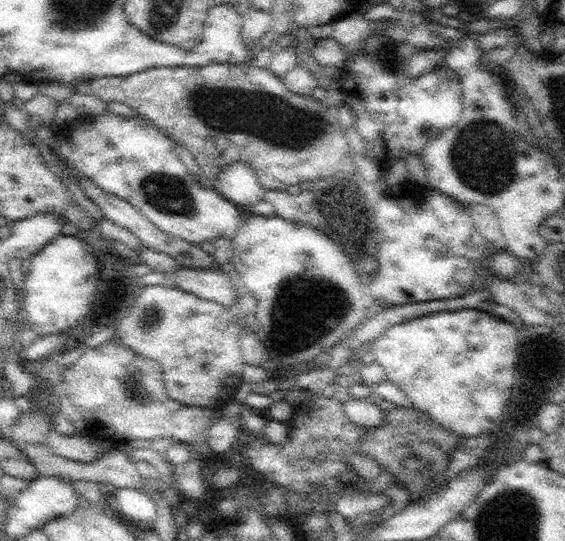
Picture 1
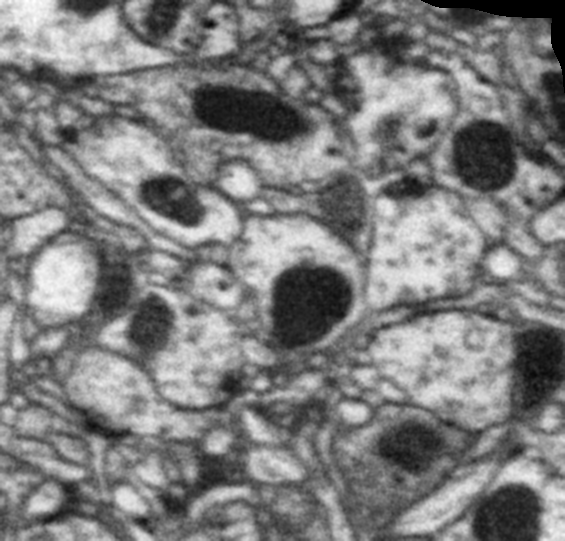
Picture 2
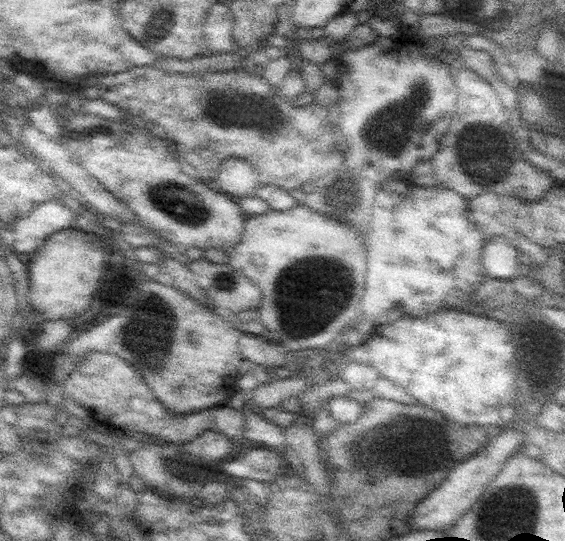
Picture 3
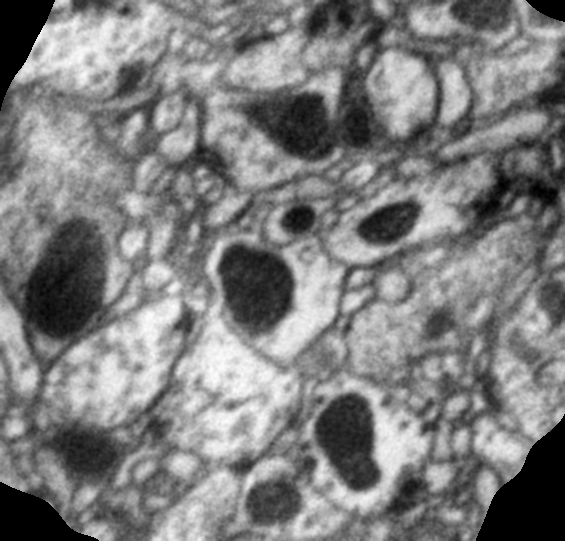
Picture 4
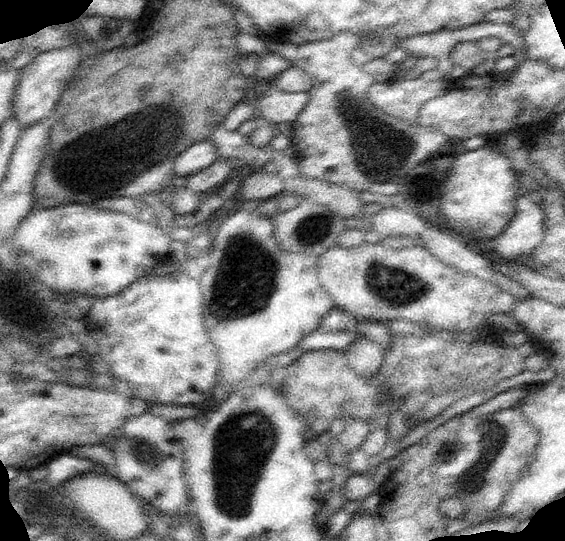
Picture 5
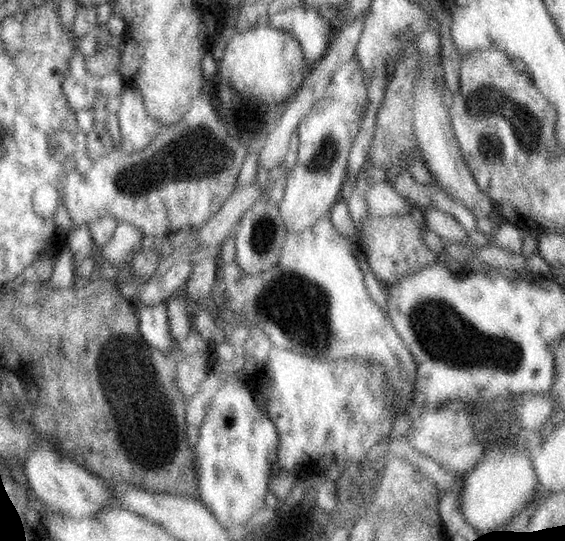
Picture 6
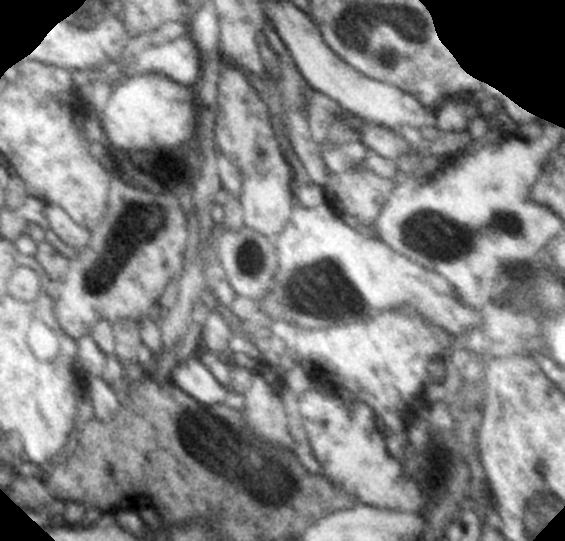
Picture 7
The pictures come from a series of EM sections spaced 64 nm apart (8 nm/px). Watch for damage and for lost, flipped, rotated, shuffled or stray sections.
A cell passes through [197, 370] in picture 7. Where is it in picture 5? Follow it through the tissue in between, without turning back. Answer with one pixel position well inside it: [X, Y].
[199, 155]

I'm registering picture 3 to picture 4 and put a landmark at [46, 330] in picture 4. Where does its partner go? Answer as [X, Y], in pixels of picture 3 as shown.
[454, 444]

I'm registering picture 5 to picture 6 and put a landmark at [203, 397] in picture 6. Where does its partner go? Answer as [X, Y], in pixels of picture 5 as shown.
[138, 215]

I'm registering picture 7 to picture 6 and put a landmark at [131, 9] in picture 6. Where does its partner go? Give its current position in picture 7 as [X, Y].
[1, 140]

